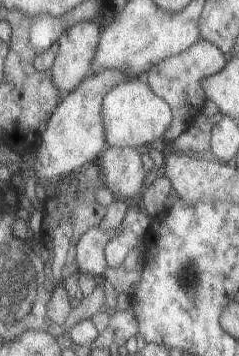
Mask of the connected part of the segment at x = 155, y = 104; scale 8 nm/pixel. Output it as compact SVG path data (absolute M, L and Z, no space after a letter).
M146 80L122 84L114 92L110 92L110 96L106 98L104 116L112 148L138 148L144 144L152 144L164 138L176 120L172 104L164 100L158 92L154 92L154 88Z

